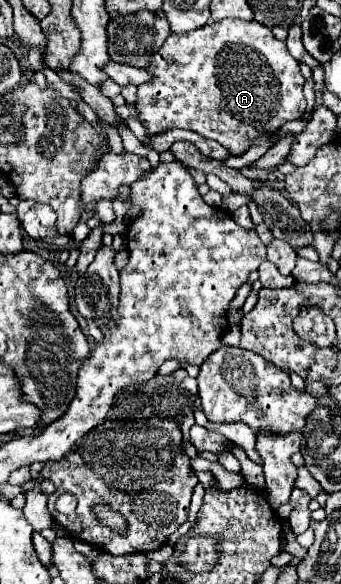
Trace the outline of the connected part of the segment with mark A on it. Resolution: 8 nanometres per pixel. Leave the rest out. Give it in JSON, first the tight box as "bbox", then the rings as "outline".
{"bbox":[135,19,305,155],"outline":[[[223,19],[185,35],[169,35],[153,55],[147,71],[151,73],[151,81],[137,87],[135,109],[149,137],[179,127],[221,143],[229,155],[243,155],[257,137],[273,135],[283,123],[299,119],[305,111],[305,79],[299,63],[289,55],[285,41],[279,41],[271,29],[257,21]]]}

